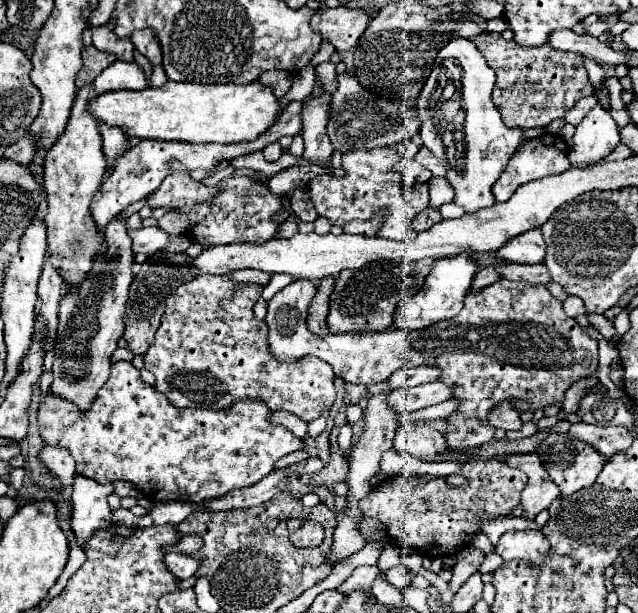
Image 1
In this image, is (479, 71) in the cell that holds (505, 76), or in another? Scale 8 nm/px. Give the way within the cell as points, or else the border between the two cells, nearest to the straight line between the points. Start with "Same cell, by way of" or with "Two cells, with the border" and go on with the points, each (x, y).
Two cells, with the border (468, 38), (478, 48), (482, 57), (486, 59), (486, 63), (496, 74), (496, 82), (491, 96), (496, 109), (498, 109), (502, 116)

